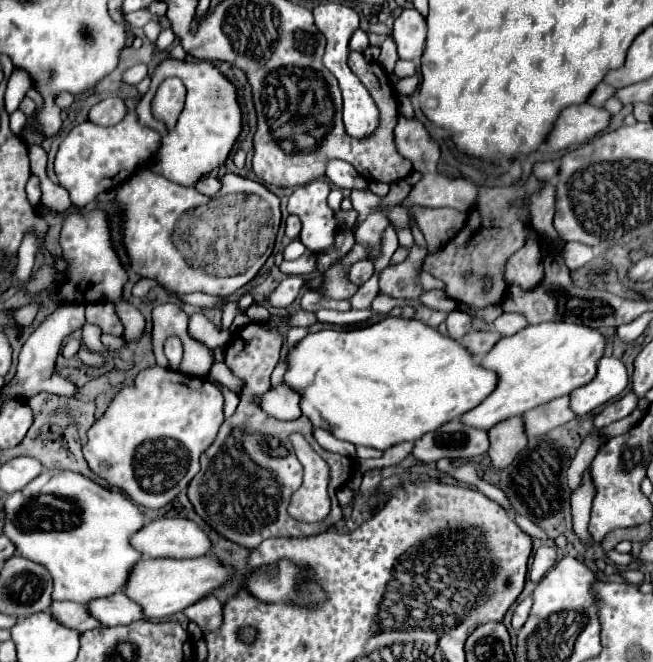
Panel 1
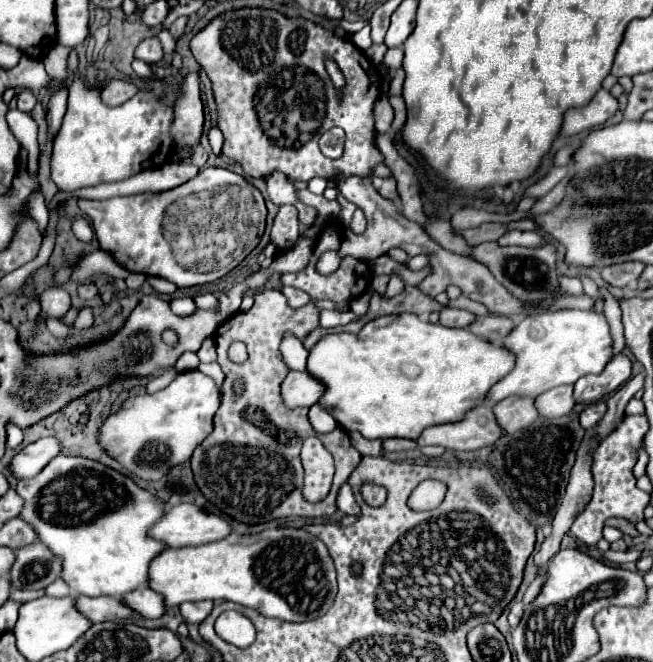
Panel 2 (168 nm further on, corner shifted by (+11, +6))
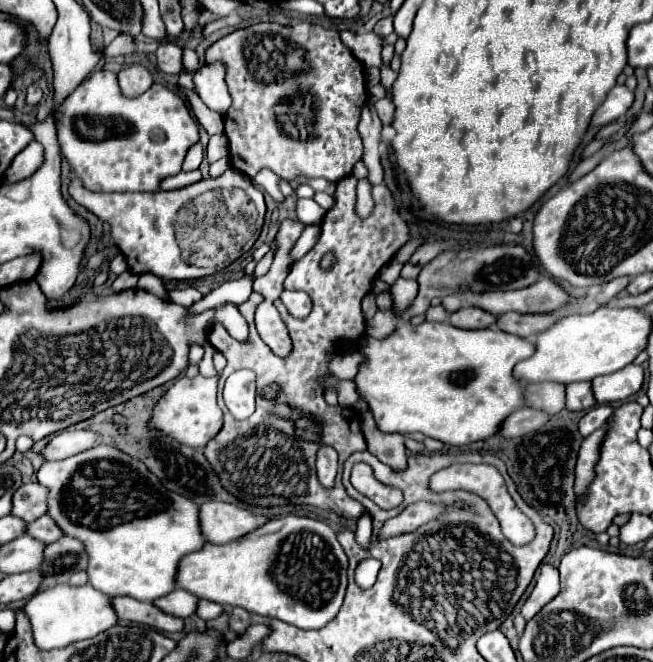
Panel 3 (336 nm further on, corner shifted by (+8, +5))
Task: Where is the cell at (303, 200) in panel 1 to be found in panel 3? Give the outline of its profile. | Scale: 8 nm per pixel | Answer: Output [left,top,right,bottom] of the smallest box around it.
[255,170,285,202]

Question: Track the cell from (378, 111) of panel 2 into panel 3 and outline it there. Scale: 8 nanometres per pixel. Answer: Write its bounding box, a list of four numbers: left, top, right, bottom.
[375,98,393,124]

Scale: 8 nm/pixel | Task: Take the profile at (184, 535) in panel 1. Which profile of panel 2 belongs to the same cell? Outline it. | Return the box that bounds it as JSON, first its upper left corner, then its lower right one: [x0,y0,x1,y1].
[148,503,230,547]

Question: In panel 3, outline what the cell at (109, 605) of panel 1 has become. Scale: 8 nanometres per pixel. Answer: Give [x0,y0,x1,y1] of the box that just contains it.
[153,588,199,618]

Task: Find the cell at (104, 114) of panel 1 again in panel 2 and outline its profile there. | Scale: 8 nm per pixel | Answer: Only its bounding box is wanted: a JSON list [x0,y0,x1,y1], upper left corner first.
[100,79,138,107]

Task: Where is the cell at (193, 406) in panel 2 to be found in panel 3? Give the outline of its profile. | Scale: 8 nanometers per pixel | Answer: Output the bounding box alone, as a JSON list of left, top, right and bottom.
[151,376,223,446]

